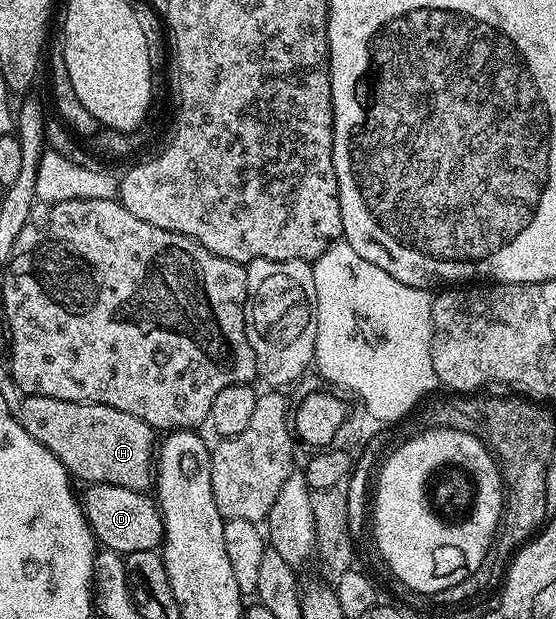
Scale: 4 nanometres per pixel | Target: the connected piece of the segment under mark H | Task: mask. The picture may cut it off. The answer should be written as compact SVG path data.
M26 394L21 397L18 417L22 428L38 440L68 469L73 479L81 478L84 484L101 482L114 484L118 488L128 488L148 492L154 486L154 459L158 453L158 434L150 424L138 420L138 416L130 416L130 412L118 412L118 408L110 408L106 404L93 402L71 402L58 400L50 396Z

